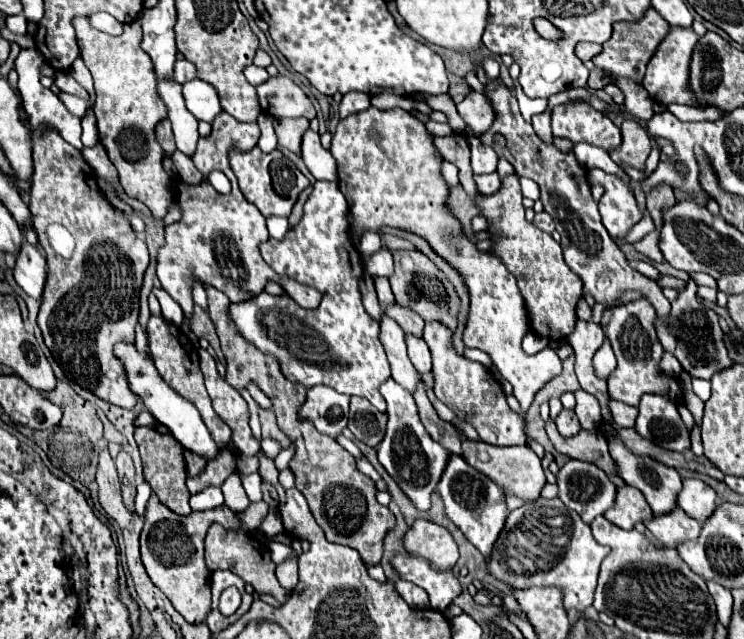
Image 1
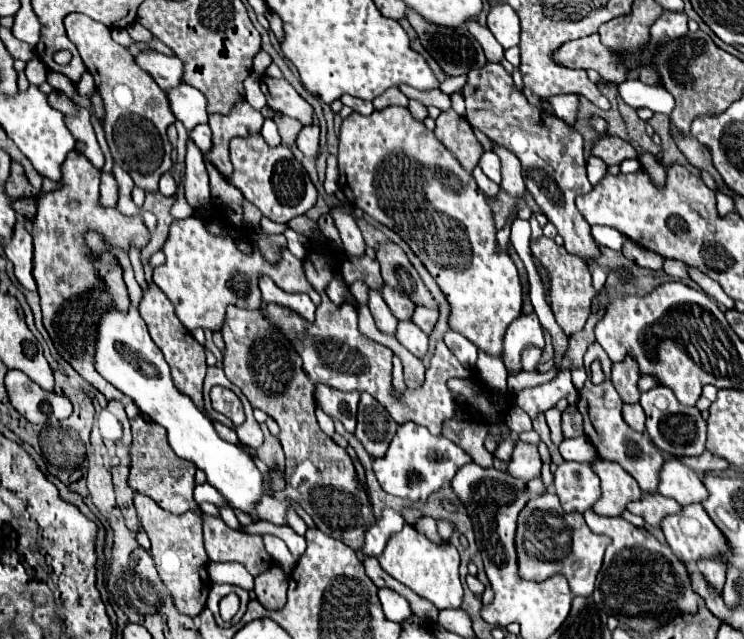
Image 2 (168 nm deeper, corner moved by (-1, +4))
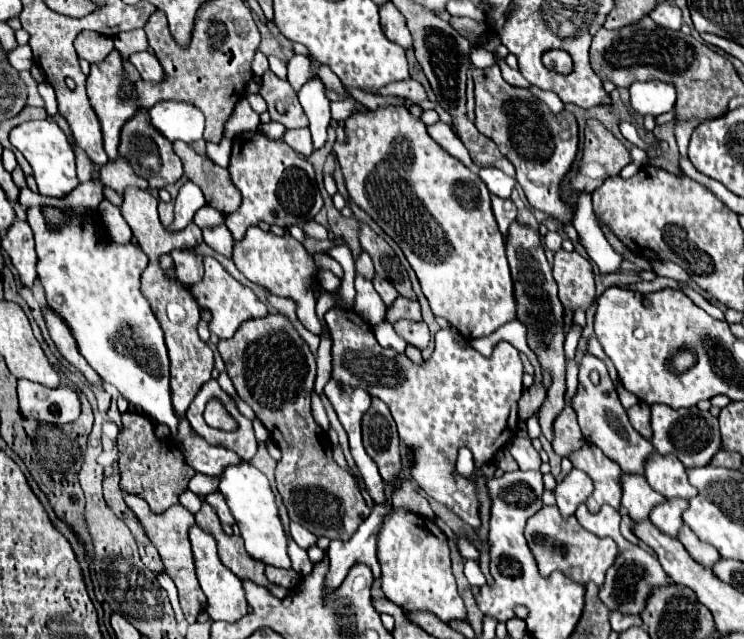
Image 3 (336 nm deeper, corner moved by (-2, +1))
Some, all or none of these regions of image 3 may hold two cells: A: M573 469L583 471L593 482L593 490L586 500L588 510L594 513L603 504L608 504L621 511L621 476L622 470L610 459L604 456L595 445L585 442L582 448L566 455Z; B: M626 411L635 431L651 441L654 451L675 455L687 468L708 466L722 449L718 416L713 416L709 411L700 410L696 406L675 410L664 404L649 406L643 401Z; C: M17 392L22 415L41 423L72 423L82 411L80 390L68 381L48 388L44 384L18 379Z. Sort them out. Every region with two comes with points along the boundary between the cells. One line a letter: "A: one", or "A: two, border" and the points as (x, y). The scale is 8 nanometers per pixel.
A: one
B: two, border (652, 406), (650, 408), (651, 440)
C: one

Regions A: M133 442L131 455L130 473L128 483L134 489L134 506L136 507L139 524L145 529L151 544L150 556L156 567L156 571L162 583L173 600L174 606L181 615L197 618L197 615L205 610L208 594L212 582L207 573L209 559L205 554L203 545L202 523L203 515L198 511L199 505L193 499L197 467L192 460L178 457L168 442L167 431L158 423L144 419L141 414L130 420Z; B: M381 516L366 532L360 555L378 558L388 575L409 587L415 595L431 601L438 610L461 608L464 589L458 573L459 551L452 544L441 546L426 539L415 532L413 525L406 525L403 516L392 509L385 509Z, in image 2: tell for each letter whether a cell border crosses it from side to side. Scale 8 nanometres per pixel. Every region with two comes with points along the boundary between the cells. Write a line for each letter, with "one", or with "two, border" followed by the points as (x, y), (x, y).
A: two, border (135, 492), (146, 494), (172, 513), (182, 513), (188, 509), (197, 511)
B: two, border (406, 525), (387, 541), (377, 557)

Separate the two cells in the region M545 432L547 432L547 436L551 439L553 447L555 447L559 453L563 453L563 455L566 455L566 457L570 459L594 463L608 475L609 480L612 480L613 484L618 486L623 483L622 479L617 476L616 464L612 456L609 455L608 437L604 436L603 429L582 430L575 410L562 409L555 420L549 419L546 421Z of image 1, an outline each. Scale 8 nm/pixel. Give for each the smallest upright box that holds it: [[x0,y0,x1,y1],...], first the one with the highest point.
[[555,408,582,437],[545,419,623,486]]

